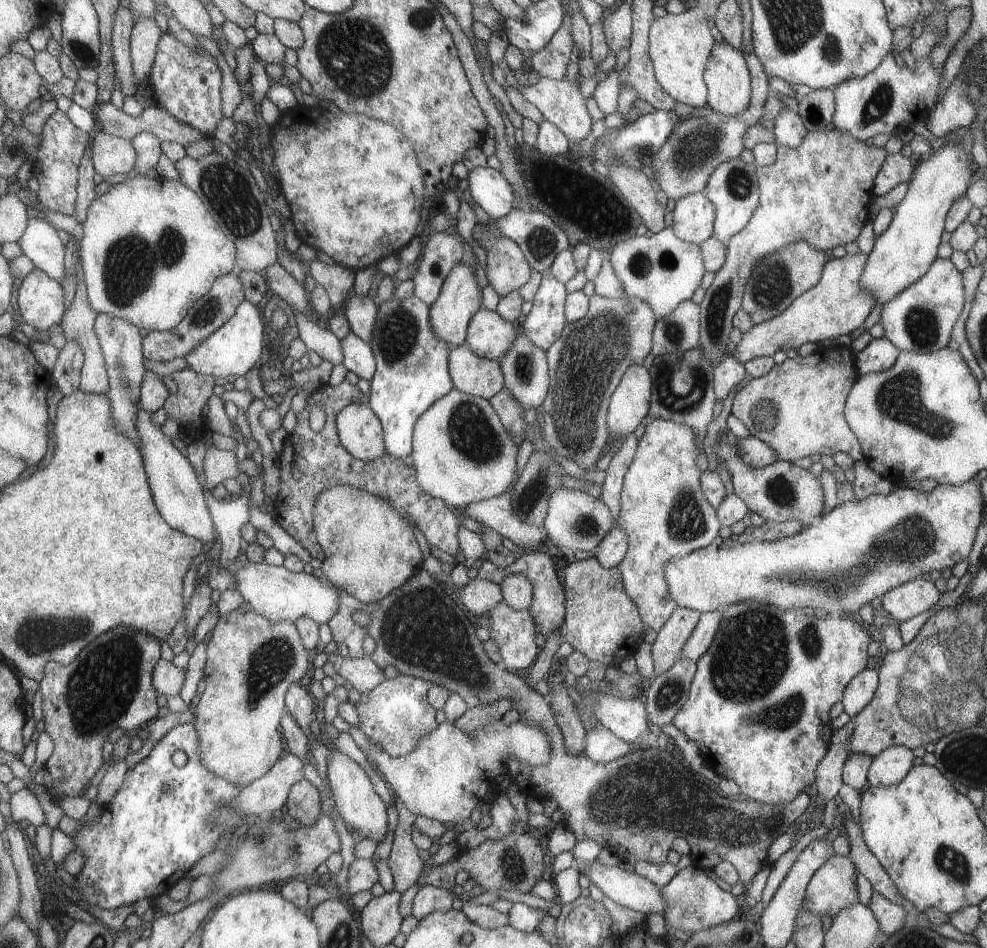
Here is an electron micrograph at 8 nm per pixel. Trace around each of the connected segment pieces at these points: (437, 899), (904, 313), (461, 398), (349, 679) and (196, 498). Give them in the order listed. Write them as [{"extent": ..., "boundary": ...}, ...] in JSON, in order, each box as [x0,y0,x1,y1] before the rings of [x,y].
[{"extent":[411,886,453,922],"boundary":[[[421,886],[412,900],[411,916],[419,922],[435,911],[448,912],[451,902],[453,895],[449,891],[435,886]]]},{"extent":[878,258,963,354],"boundary":[[[938,258],[931,262],[926,274],[883,304],[878,323],[883,328],[883,337],[899,351],[919,354],[937,352],[947,346],[951,328],[961,312],[961,304],[963,286],[960,272],[949,259]]]},{"extent":[410,389,517,512],"boundary":[[[452,389],[415,421],[413,449],[410,453],[411,467],[415,472],[417,486],[425,494],[440,499],[449,508],[459,512],[463,506],[503,494],[511,486],[511,482],[517,479],[517,451],[517,442],[511,440],[511,434],[507,434],[506,428],[486,399]]]},{"extent":[327,653,384,694],"boundary":[[[337,653],[327,655],[327,662],[331,662],[335,673],[344,679],[347,686],[360,694],[367,694],[384,680],[382,670],[379,669],[369,656],[359,659],[342,658]]]},{"extent":[137,408,217,546],"boundary":[[[137,408],[137,432],[142,463],[145,465],[147,482],[153,495],[154,506],[162,519],[174,530],[185,534],[199,542],[207,542],[213,546],[217,538],[210,513],[203,500],[203,490],[188,460],[173,447],[169,438],[163,436],[160,426],[151,422],[149,412]]]}]

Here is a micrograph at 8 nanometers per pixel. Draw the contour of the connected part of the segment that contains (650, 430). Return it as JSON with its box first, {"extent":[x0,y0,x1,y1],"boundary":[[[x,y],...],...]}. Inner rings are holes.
{"extent":[615,418,719,632],"boundary":[[[655,418],[647,424],[645,432],[638,440],[631,465],[622,479],[619,518],[615,523],[627,532],[628,546],[623,561],[616,568],[621,572],[625,594],[637,606],[644,627],[656,632],[666,625],[677,609],[667,592],[663,564],[675,558],[683,558],[691,550],[708,546],[717,537],[719,530],[717,511],[707,502],[701,488],[701,475],[699,468],[695,466],[697,454],[699,448],[695,446],[695,434],[691,428]]]}

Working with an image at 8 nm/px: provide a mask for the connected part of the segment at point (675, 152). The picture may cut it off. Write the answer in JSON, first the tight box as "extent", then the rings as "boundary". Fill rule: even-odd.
{"extent":[649,51,771,201],"boundary":[[[743,51],[742,54],[746,58],[750,72],[750,105],[747,106],[747,109],[736,116],[726,116],[707,109],[707,112],[699,117],[681,119],[665,138],[661,148],[655,150],[653,158],[649,160],[651,162],[649,166],[653,170],[652,181],[654,181],[655,188],[663,191],[667,198],[673,201],[686,197],[687,194],[704,191],[710,175],[723,162],[731,158],[739,158],[739,154],[745,148],[743,134],[762,117],[763,106],[771,92],[768,78],[753,51]]]}

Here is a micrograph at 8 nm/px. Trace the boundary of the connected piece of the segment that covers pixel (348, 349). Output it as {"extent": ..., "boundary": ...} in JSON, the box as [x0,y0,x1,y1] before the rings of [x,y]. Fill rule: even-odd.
{"extent":[341,333,375,381],"boundary":[[[349,333],[341,342],[342,364],[359,379],[370,381],[375,371],[374,352],[357,335]]]}

